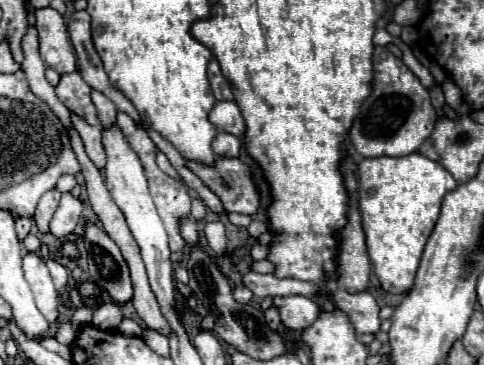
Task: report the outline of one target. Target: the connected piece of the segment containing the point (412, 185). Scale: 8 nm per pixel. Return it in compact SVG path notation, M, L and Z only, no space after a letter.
M411 153L405 157L371 157L363 159L359 163L359 211L361 211L361 223L367 239L367 251L369 259L375 267L375 275L381 281L381 287L389 293L405 293L413 287L415 273L421 261L423 247L435 227L435 221L439 217L441 199L447 191L453 191L457 187L457 181L453 175L439 163L427 159L421 153Z

